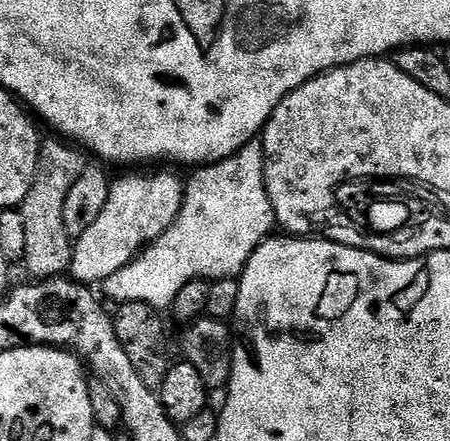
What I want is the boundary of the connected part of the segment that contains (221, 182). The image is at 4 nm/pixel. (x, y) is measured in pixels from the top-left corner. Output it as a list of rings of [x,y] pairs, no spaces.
[[[253,141],[240,150],[237,155],[232,155],[229,159],[223,159],[217,163],[210,163],[201,166],[199,169],[191,172],[192,180],[187,180],[184,188],[184,204],[180,206],[180,212],[178,217],[168,226],[164,232],[157,239],[153,239],[151,243],[147,244],[137,254],[136,258],[131,259],[130,262],[123,267],[118,269],[118,273],[114,273],[114,277],[110,277],[102,285],[102,291],[105,291],[110,298],[116,299],[117,304],[121,303],[144,303],[146,306],[153,309],[164,309],[171,308],[174,297],[178,295],[178,289],[182,289],[182,285],[186,285],[190,281],[195,279],[202,279],[205,281],[215,281],[218,279],[227,279],[229,277],[239,276],[240,272],[243,271],[244,267],[248,264],[248,259],[254,254],[260,247],[261,243],[265,239],[269,238],[273,234],[272,227],[277,226],[276,214],[274,209],[270,205],[270,197],[266,193],[264,188],[264,144],[260,141]]]

